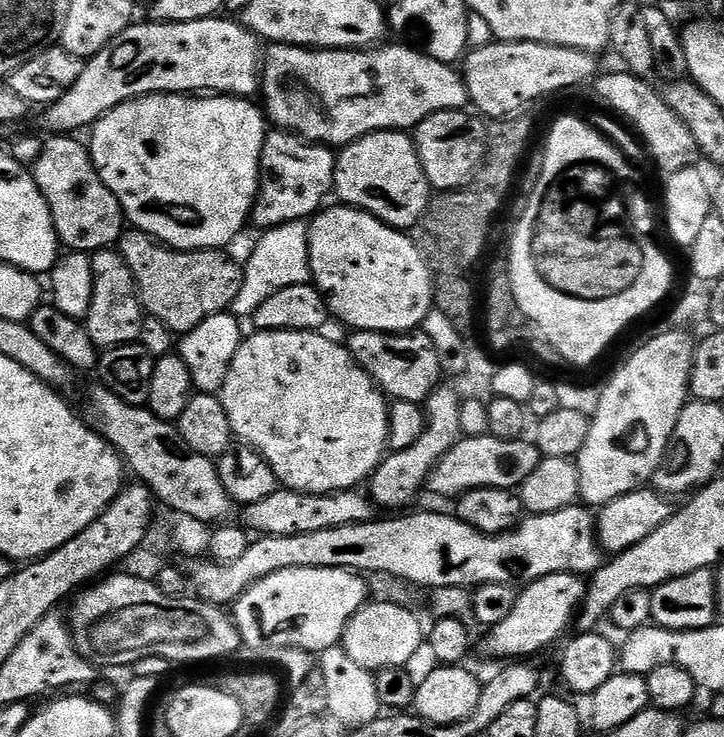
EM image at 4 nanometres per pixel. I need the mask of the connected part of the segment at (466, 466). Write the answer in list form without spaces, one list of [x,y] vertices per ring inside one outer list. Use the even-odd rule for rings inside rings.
[[[466,436],[443,456],[428,476],[426,485],[430,493],[459,498],[475,488],[519,489],[530,473],[538,467],[541,454],[531,439],[503,440],[493,436]]]

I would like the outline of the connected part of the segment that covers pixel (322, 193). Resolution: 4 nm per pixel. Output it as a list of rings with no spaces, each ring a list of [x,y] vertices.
[[[272,130],[264,137],[262,158],[260,159],[260,188],[256,191],[256,201],[252,207],[250,217],[251,227],[267,230],[277,228],[286,222],[295,220],[307,221],[325,207],[324,199],[330,196],[334,188],[334,174],[336,173],[337,153],[327,144],[310,144],[307,140],[292,135],[291,132]]]

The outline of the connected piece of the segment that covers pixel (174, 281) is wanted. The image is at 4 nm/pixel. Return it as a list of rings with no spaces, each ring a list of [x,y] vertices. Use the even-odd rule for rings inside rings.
[[[139,230],[125,231],[120,237],[118,245],[120,257],[130,266],[132,277],[136,283],[136,292],[140,295],[140,303],[148,316],[158,318],[174,334],[183,334],[194,330],[198,322],[206,322],[219,312],[229,311],[238,298],[238,290],[242,286],[244,269],[238,263],[235,264],[224,250],[205,250],[203,252],[181,252],[174,248],[169,248],[146,235]]]

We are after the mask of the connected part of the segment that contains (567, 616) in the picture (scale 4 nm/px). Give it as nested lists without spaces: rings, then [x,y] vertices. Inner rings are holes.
[[[571,572],[550,574],[546,578],[538,578],[533,584],[523,585],[522,591],[517,595],[514,602],[514,610],[510,610],[510,615],[502,622],[498,622],[498,626],[487,629],[489,654],[508,656],[504,658],[532,658],[535,652],[550,647],[571,624],[574,624],[578,613],[581,611],[585,591],[585,581],[579,576],[573,576]]]

